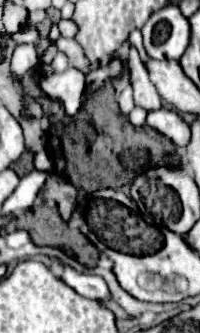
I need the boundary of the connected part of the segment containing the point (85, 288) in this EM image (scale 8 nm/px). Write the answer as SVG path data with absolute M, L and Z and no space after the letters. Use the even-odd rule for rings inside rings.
M54 260L54 266L60 268L58 278L64 280L72 290L76 290L80 296L86 298L96 298L96 300L106 300L108 298L108 286L100 276L92 276L86 272L78 272L72 266L62 264L60 260Z

